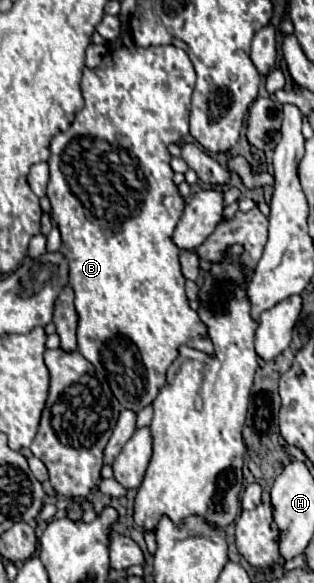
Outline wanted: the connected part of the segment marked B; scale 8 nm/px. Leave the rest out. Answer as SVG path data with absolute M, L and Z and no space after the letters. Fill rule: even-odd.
M121 46L105 54L97 68L83 70L81 92L85 104L61 138L51 140L51 156L47 160L47 198L53 206L51 218L61 232L63 244L59 252L69 264L69 286L75 292L79 352L105 374L121 406L135 412L155 400L159 388L165 384L165 372L177 358L177 348L181 344L213 354L213 344L207 340L203 322L187 304L185 278L179 270L179 248L171 242L185 202L173 184L171 154L167 146L177 144L189 134L193 88L195 70L181 48ZM167 196L171 196L171 202L163 202Z

